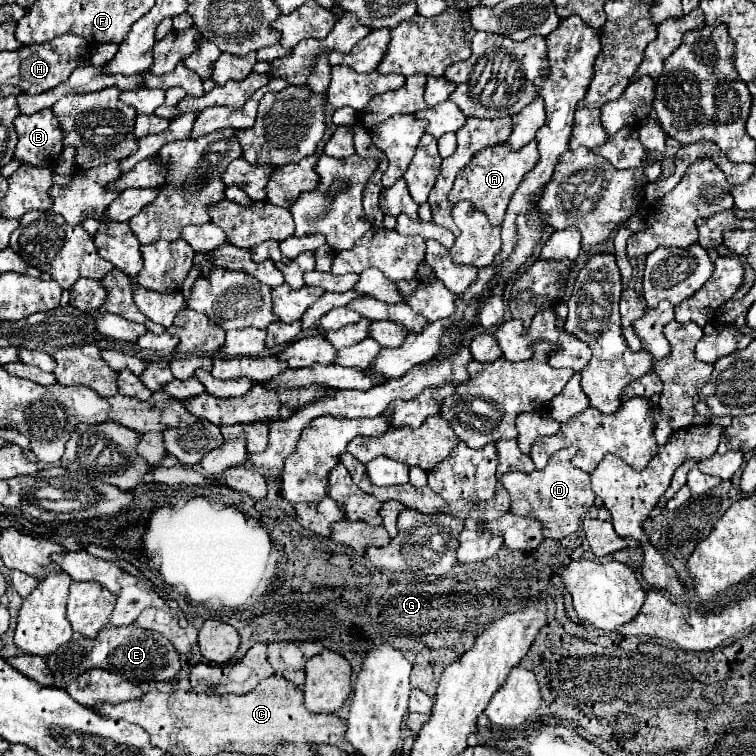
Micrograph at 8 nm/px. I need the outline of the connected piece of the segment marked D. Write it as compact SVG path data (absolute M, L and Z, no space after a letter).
M564 448L556 452L546 464L544 470L526 472L512 472L502 476L502 484L510 494L510 512L516 516L530 516L540 520L544 538L566 538L574 534L586 512L594 506L594 492L590 488L590 476L570 464L576 448Z

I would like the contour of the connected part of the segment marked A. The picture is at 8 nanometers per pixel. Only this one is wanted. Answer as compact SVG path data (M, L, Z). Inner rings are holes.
M536 140L528 142L524 148L520 150L512 150L508 146L508 142L502 144L494 144L492 148L484 148L482 152L478 152L474 156L472 162L468 162L468 168L464 168L462 172L458 172L454 186L450 190L450 202L456 204L460 200L470 200L474 208L478 208L480 212L484 212L490 222L494 226L500 226L508 208L510 198L514 196L518 184L524 180L524 176L538 164L538 148L536 148Z

